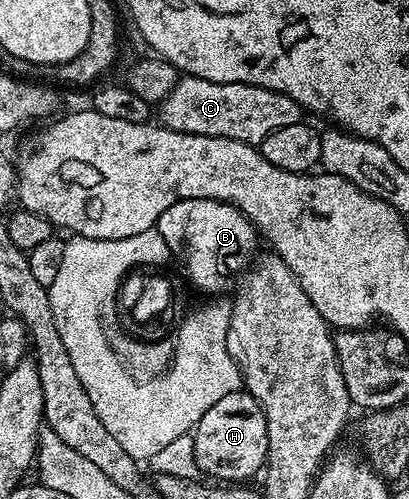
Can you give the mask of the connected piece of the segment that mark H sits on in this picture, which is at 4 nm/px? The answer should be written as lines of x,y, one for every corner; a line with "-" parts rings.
239,391
224,395
200,420
193,430
196,463
207,478
219,477
222,483
246,483
249,477
263,472
268,451
266,416
251,393

